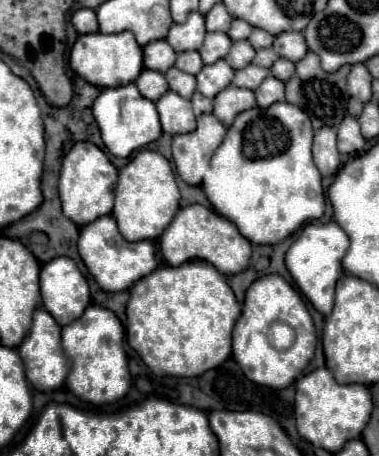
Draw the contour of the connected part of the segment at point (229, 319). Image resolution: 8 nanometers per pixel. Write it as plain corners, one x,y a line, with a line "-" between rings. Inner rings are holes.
188,261
180,267
170,267
170,265
164,265
164,267
158,267
156,271
152,271
148,277
142,277
140,281
136,281
136,285
130,289
130,299
128,299
128,305
126,305
126,319
128,319
128,325
126,325
126,339
128,339
128,345
142,357
142,361
150,367
152,373
156,375
162,375
162,377
196,377
196,375
202,375
204,371
208,369
214,369
218,365
222,365
228,357
230,357
230,351
232,351
232,327
236,323
236,317
240,315
240,303
236,301
232,289
228,287
226,283
226,277
222,273
216,273
214,265
208,265
206,261

